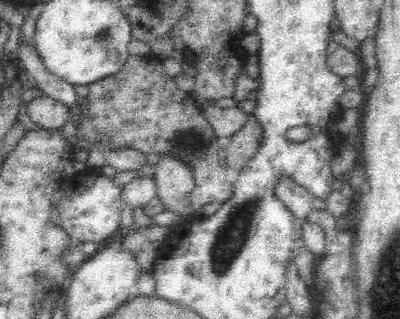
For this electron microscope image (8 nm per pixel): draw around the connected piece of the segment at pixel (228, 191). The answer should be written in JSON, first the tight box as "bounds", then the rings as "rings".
{"bounds":[74,54,233,213],"rings":[[[149,54],[145,56],[133,56],[129,55],[125,64],[112,75],[106,76],[97,82],[88,84],[89,92],[86,96],[86,106],[88,107],[87,116],[85,118],[81,118],[79,128],[77,128],[77,133],[74,137],[74,143],[79,146],[85,146],[85,150],[90,151],[90,144],[93,141],[98,141],[99,139],[106,139],[106,144],[108,147],[106,148],[105,154],[111,152],[111,150],[117,150],[117,148],[134,148],[143,154],[148,154],[149,152],[154,152],[155,154],[168,154],[169,156],[174,156],[183,162],[189,163],[191,165],[191,171],[194,176],[195,184],[192,198],[189,200],[189,205],[191,205],[192,211],[199,213],[205,204],[211,204],[211,202],[220,202],[224,203],[226,200],[231,198],[233,194],[233,185],[231,182],[228,182],[225,179],[225,165],[223,159],[223,150],[217,143],[217,135],[215,131],[213,131],[213,127],[209,125],[209,121],[205,119],[205,115],[201,113],[201,109],[199,109],[199,104],[195,102],[195,99],[191,96],[191,92],[183,91],[179,89],[177,83],[175,83],[174,77],[167,75],[165,69],[163,68],[163,59],[157,57],[156,55]]]}

